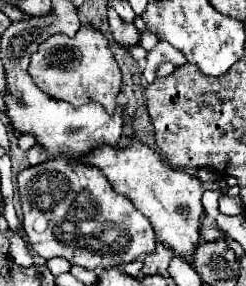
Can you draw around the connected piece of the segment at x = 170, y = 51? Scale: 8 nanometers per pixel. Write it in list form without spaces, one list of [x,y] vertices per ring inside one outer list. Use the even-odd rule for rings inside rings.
[[[158,42],[157,45],[148,52],[146,57],[146,66],[143,76],[146,78],[148,84],[153,83],[156,78],[155,70],[166,61],[173,63],[175,67],[181,66],[187,62],[181,51],[167,42]]]

